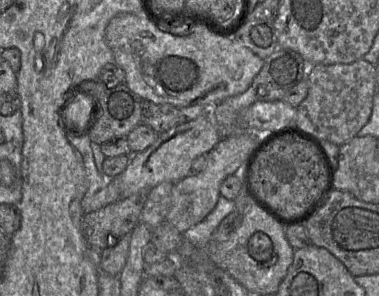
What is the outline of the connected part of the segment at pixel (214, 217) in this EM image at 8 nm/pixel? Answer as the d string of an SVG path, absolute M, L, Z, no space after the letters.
M219 197L215 208L204 220L189 228L183 233L183 238L196 247L206 247L211 235L217 229L222 220L236 209L235 200Z

